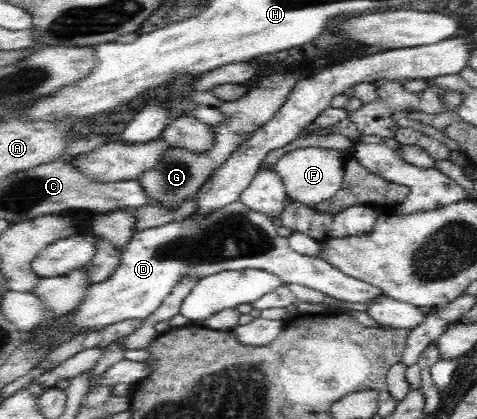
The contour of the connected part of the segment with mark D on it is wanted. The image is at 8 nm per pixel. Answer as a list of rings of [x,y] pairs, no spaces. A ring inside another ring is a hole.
[[[240,200],[202,218],[192,215],[184,221],[136,232],[122,253],[116,272],[108,280],[88,288],[80,306],[73,310],[67,326],[73,328],[75,336],[78,336],[86,330],[102,330],[122,320],[144,319],[162,306],[182,277],[190,275],[200,280],[224,270],[266,270],[278,275],[284,285],[300,284],[350,303],[367,305],[380,296],[386,296],[380,289],[342,273],[322,258],[295,252],[276,228],[270,217],[248,208]]]

